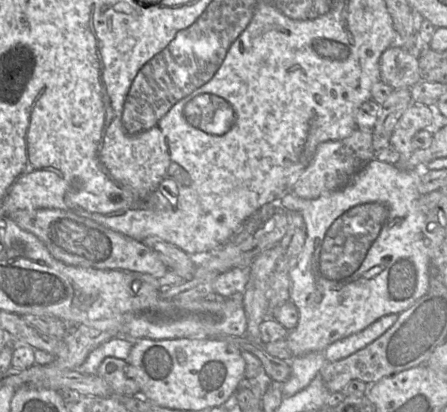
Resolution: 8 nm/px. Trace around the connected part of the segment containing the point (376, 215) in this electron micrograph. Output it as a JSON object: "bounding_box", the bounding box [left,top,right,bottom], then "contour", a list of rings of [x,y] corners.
{"bounding_box":[280,158,429,357],"contour":[[[374,158],[354,176],[349,184],[334,192],[322,195],[316,199],[303,199],[291,191],[286,192],[280,197],[280,207],[285,211],[300,213],[306,225],[306,238],[302,252],[297,265],[289,274],[291,283],[290,299],[299,311],[298,324],[293,330],[288,332],[286,337],[286,341],[294,357],[310,352],[324,351],[331,343],[364,330],[385,315],[402,313],[429,292],[429,249],[426,245],[425,237],[427,214],[419,207],[421,172],[422,170],[404,169],[399,164],[392,165]]]}

